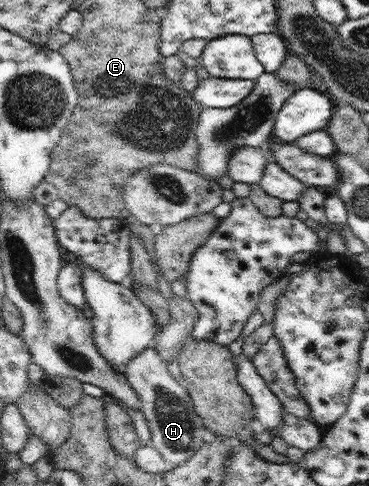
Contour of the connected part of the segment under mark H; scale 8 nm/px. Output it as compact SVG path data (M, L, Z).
M149 346L126 364L124 372L128 384L142 400L139 410L144 413L150 427L150 446L162 455L168 466L189 460L205 444L203 437L207 429L200 416L197 416L192 398L183 383L170 374L168 362L153 346Z

